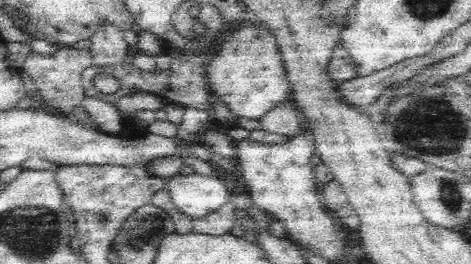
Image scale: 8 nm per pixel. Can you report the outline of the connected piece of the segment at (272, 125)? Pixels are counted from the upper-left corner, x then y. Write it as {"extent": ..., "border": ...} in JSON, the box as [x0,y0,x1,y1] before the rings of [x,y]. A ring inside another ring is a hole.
{"extent":[258,100,302,138],"border":[[[285,100],[270,109],[258,121],[267,133],[288,135],[291,138],[302,130],[302,120],[297,113],[295,105],[290,100]]]}

